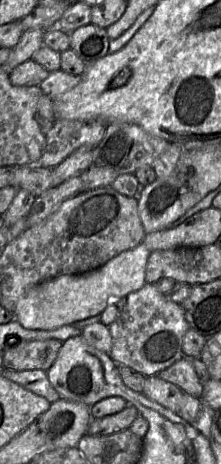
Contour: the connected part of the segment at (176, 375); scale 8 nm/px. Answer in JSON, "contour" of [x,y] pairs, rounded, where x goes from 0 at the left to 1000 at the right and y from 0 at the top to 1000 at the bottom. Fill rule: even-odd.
{"contour":[[[828,769],[710,806],[729,817],[805,832],[833,847],[914,858],[923,830],[873,789],[873,772]]]}

